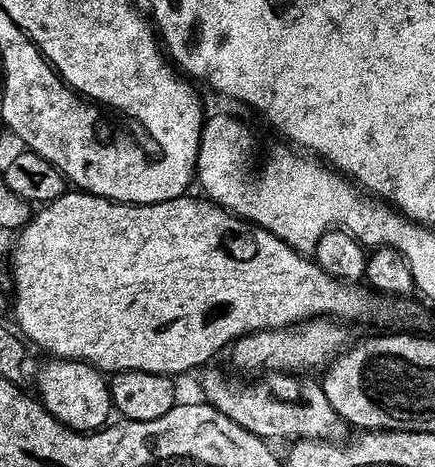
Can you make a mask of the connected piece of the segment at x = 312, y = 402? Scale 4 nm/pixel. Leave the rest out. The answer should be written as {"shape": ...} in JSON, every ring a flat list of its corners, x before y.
{"shape":[[206,369,201,372,202,375,202,391,205,402,211,403,220,413,224,413,224,417,228,417,236,425,240,425,244,429,248,429,253,435,267,441,275,441,274,439,286,439,285,441,293,441,295,439,334,439,344,430,344,424,339,419,336,409,332,409,332,405,328,405,328,397,324,393,321,382,306,377,302,384,294,383,287,389,286,395,290,399,281,399,280,396,274,395,274,391,266,383,254,383,258,381,250,381,245,387,241,383,243,380,229,379,222,371,210,371]]}

